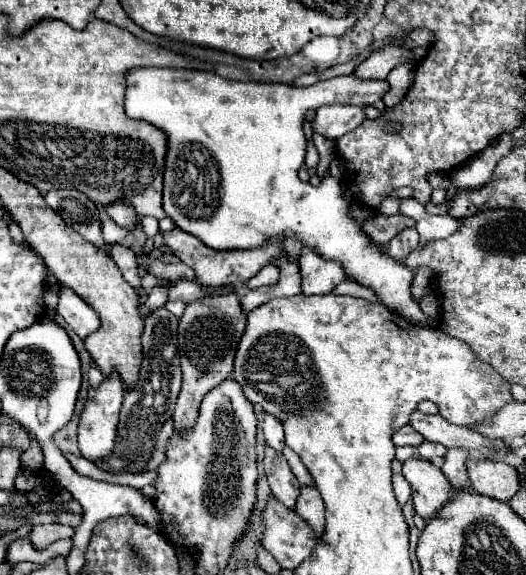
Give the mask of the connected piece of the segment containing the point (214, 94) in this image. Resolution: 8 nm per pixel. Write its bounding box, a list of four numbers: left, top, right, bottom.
[125,67,439,329]

